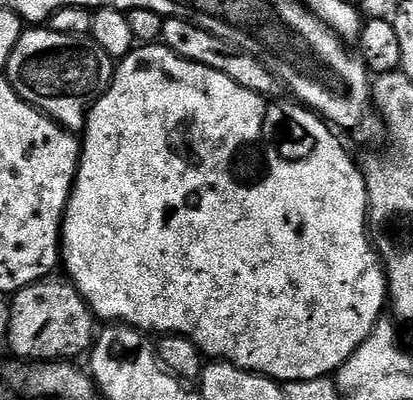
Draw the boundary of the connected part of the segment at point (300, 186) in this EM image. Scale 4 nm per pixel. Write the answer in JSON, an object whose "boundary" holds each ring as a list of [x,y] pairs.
{"boundary":[[[143,43],[132,49],[129,56],[118,62],[115,77],[111,85],[101,94],[98,101],[91,106],[87,114],[87,127],[81,134],[81,152],[79,154],[79,170],[75,176],[75,185],[71,189],[71,198],[63,216],[63,236],[61,238],[61,265],[66,276],[77,287],[77,291],[85,299],[96,318],[103,323],[118,323],[132,325],[134,329],[142,329],[148,335],[174,335],[184,337],[199,348],[204,358],[214,359],[216,362],[231,362],[245,372],[255,373],[260,377],[268,377],[278,383],[291,381],[316,380],[318,377],[330,378],[342,365],[369,339],[385,313],[385,306],[389,301],[387,292],[387,275],[383,271],[383,263],[379,260],[369,232],[369,210],[367,208],[367,184],[363,178],[363,170],[353,158],[347,154],[347,149],[338,141],[336,130],[328,122],[322,120],[318,113],[299,103],[290,103],[282,109],[279,105],[270,105],[268,98],[261,93],[254,93],[241,87],[229,75],[221,71],[213,71],[204,65],[186,61],[178,57],[174,51],[162,43]]]}

